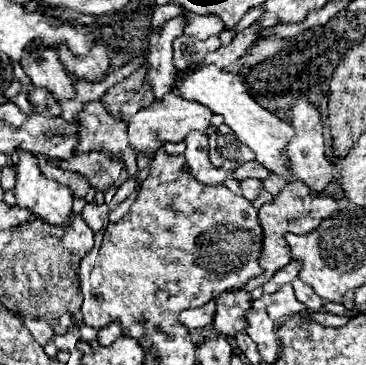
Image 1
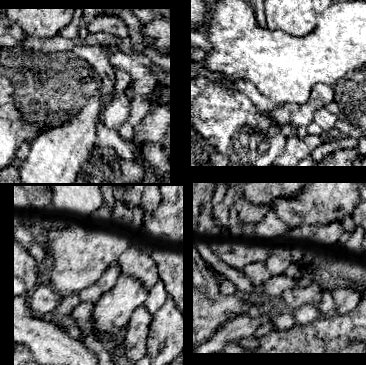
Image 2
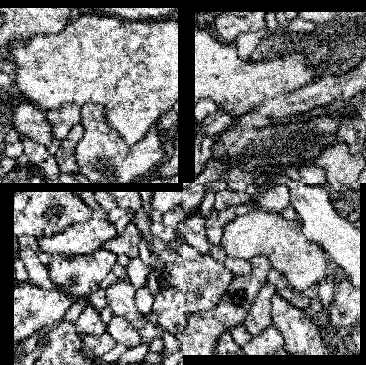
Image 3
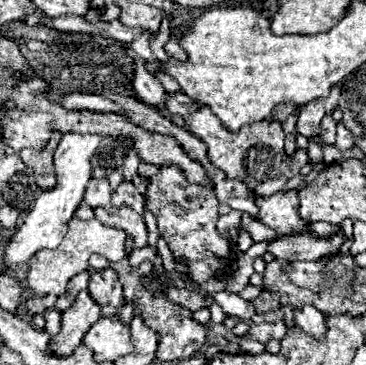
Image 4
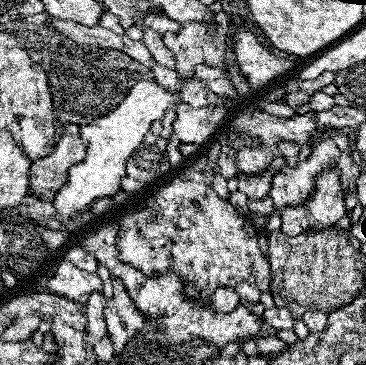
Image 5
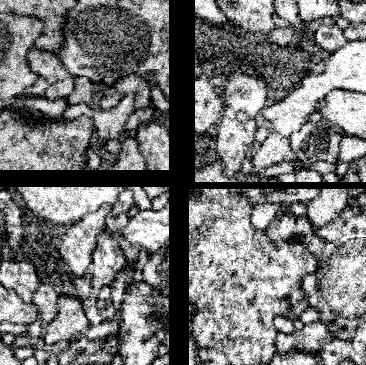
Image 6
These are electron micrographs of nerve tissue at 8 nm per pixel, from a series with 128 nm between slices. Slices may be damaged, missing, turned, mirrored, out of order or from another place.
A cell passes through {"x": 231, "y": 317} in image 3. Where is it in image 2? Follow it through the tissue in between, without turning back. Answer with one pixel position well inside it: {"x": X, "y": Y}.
{"x": 206, "y": 309}

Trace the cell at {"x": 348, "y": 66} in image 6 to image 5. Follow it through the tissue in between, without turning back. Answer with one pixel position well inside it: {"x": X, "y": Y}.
{"x": 110, "y": 141}

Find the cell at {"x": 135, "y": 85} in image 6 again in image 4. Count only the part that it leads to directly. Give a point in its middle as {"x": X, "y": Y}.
{"x": 144, "y": 340}

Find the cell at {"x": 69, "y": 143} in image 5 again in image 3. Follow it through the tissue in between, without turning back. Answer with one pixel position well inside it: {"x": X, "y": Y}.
{"x": 343, "y": 168}

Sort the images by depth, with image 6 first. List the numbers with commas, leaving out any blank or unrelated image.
6, 1, 5, 2, 4, 3

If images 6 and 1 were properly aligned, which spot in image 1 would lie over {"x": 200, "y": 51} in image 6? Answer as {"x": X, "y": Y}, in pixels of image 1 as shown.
{"x": 353, "y": 45}

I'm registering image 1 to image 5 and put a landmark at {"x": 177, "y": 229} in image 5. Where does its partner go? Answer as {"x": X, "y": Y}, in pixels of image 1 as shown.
{"x": 182, "y": 263}

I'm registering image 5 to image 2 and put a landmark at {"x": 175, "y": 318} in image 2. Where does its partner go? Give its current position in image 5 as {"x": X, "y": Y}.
{"x": 127, "y": 319}

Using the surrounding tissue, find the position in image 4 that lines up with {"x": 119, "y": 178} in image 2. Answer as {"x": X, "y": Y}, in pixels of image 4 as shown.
{"x": 144, "y": 143}

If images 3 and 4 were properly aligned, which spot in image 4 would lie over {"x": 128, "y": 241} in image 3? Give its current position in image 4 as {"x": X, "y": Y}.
{"x": 251, "y": 235}

